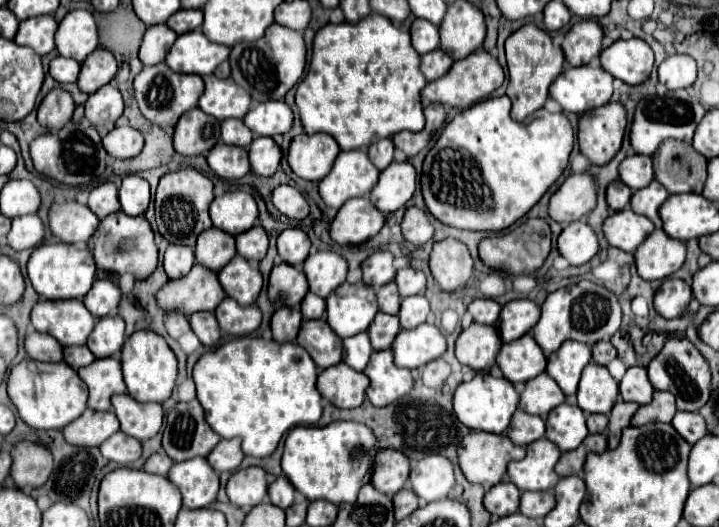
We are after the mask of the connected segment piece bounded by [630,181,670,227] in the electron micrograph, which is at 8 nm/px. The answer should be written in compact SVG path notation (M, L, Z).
M652 181L648 187L632 193L630 207L634 213L640 213L640 215L648 217L650 221L654 221L656 227L662 227L662 219L658 215L658 209L668 199L668 195L670 193L658 181Z

